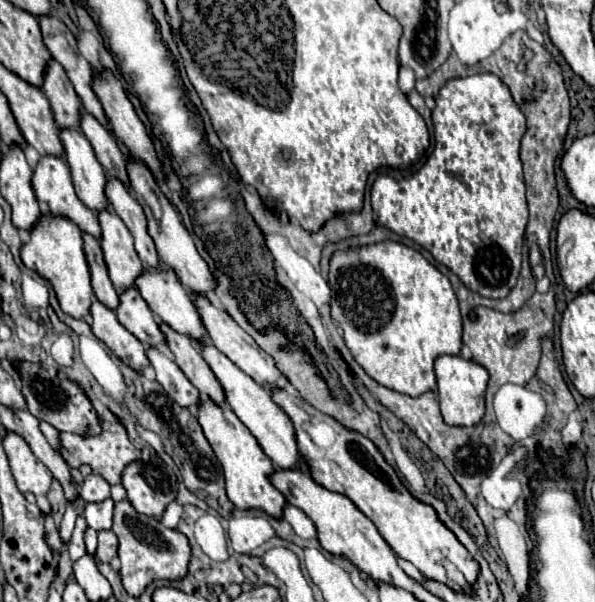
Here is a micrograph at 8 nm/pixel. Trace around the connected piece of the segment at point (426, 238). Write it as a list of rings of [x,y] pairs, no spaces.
[[[477,74],[477,76],[467,76],[467,78],[459,78],[459,80],[451,80],[447,82],[439,96],[435,98],[435,108],[433,108],[433,126],[435,126],[435,148],[433,154],[429,156],[429,160],[425,162],[425,166],[411,176],[403,176],[399,180],[383,174],[373,182],[371,188],[371,204],[373,204],[373,212],[377,216],[377,224],[389,228],[391,232],[411,238],[413,242],[417,242],[419,246],[423,246],[425,250],[431,252],[431,256],[447,266],[451,272],[455,272],[459,276],[459,280],[475,294],[485,296],[485,298],[505,298],[513,284],[517,282],[519,270],[521,270],[521,252],[523,252],[523,236],[525,236],[525,226],[527,226],[527,202],[525,202],[525,182],[523,182],[523,164],[519,158],[519,144],[521,138],[525,134],[525,116],[521,114],[521,110],[517,108],[509,88],[493,74]]]

